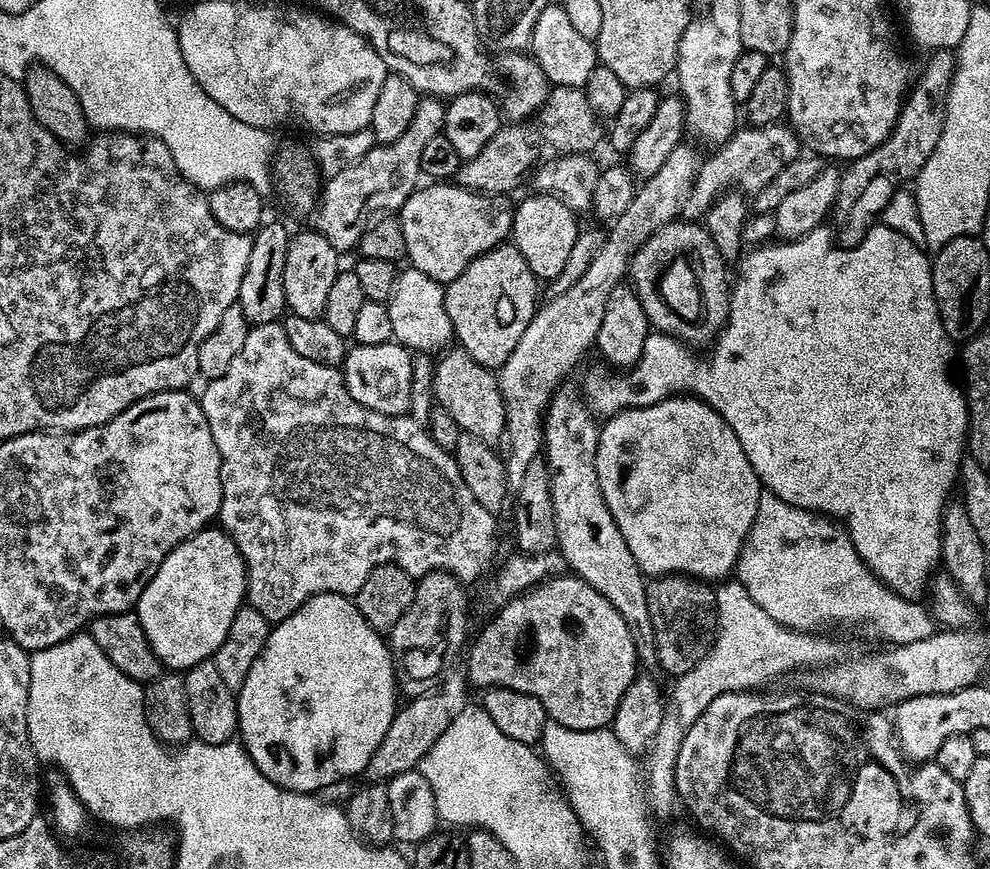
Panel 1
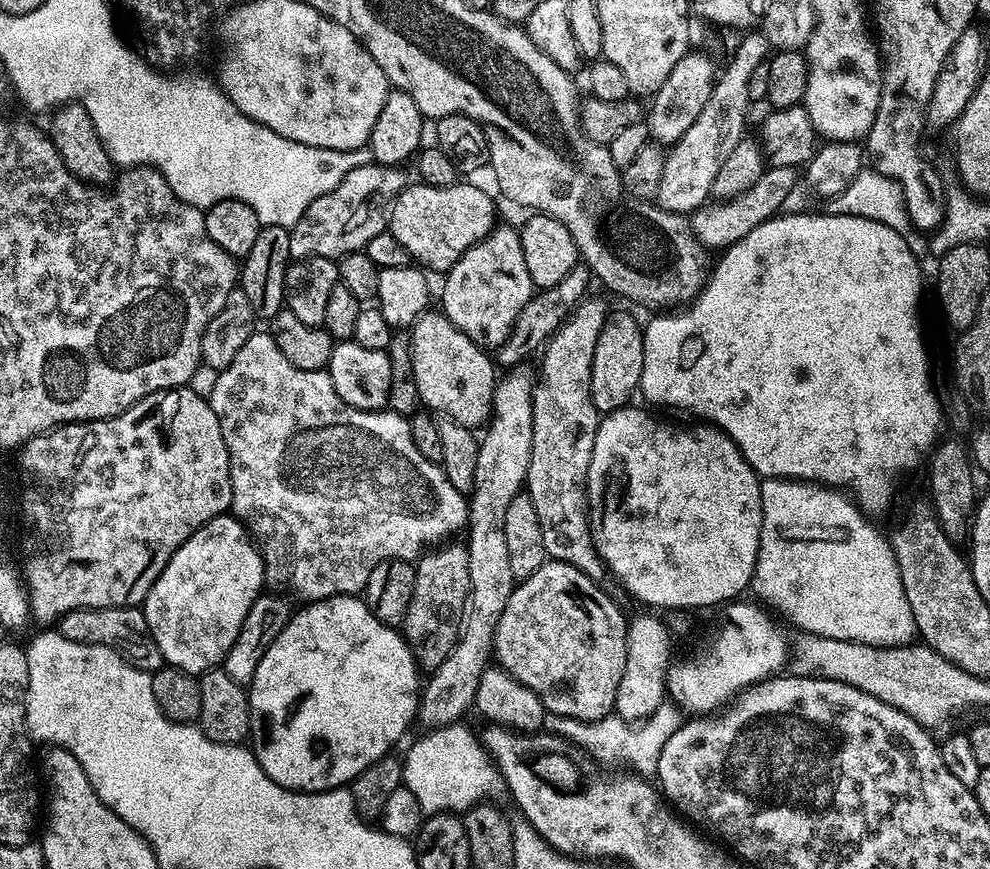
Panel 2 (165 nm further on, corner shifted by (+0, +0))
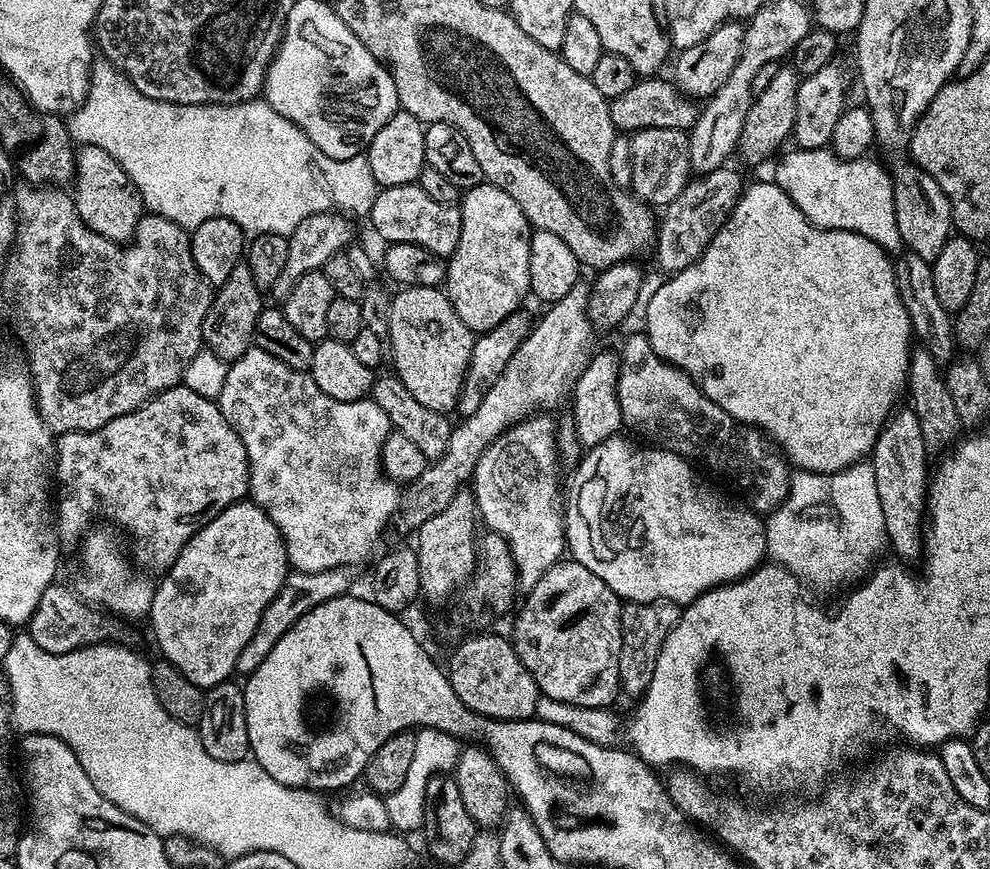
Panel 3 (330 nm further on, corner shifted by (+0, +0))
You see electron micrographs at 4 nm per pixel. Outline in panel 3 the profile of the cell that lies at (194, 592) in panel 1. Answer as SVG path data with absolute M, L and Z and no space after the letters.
M231 504L191 536L171 568L163 573L164 581L156 584L150 621L156 644L160 647L159 655L200 688L207 690L225 683L231 677L228 675L236 672L242 646L250 642L250 634L254 634L254 626L258 626L262 610L270 606L289 571L284 539L272 519L257 504Z

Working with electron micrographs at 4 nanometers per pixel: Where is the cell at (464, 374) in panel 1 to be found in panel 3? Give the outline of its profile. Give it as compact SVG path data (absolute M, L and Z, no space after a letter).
M405 288L391 297L386 323L386 344L395 375L429 410L451 413L460 401L464 375L472 353L474 334L458 318L448 301L447 291L440 288Z

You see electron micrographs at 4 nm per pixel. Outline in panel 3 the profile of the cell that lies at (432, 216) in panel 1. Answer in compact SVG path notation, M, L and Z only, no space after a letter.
M417 183L380 188L376 194L376 201L372 203L371 220L373 230L384 239L384 242L414 242L445 258L452 257L458 246L458 238L462 234L459 207L434 201Z

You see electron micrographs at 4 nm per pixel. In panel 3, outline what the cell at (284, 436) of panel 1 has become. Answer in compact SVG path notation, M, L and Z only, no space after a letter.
M251 346L237 360L229 363L226 382L222 386L222 394L219 398L220 413L230 422L230 426L242 438L242 446L246 446L246 458L248 459L248 491L251 503L266 513L278 526L278 530L284 539L289 565L298 572L321 572L322 570L334 570L335 568L355 569L355 564L364 564L368 559L373 559L372 551L380 540L380 535L388 528L395 512L402 508L402 488L399 483L389 480L380 466L382 446L386 442L390 431L390 425L386 414L370 398L342 402L338 398L330 398L330 394L322 394L318 386L313 382L307 371L286 366L286 362L278 362L274 354L266 354L266 350Z

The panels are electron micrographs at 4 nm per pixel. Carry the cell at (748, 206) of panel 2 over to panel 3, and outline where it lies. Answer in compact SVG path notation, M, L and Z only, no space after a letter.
M732 166L705 172L699 178L689 179L682 194L678 194L674 202L666 205L666 211L663 213L665 216L661 215L658 220L654 253L656 252L656 264L664 274L680 272L706 251L708 243L715 238L736 203L740 201L745 187L745 181L740 181L739 174Z

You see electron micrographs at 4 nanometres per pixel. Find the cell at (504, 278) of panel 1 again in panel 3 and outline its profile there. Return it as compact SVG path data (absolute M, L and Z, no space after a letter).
M490 183L477 184L467 189L458 204L462 218L462 234L458 246L446 264L446 291L448 301L454 306L458 318L466 322L473 334L488 332L502 322L511 312L517 311L530 292L530 242L533 229L528 223L522 206L498 186Z

